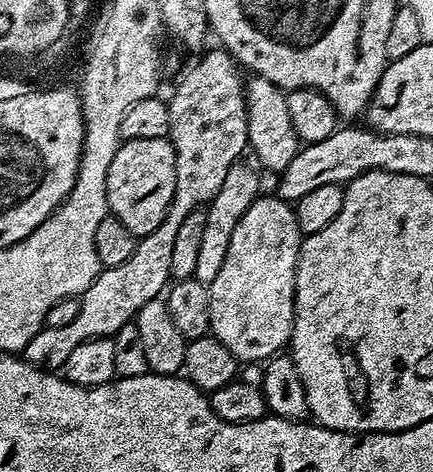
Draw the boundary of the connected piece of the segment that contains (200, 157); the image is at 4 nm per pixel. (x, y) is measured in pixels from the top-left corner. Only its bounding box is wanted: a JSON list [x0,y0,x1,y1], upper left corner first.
[24,46,250,370]

